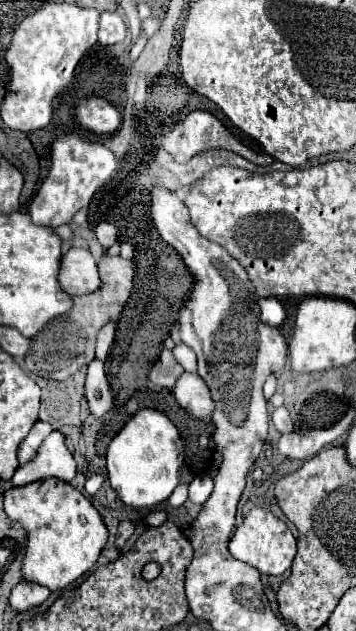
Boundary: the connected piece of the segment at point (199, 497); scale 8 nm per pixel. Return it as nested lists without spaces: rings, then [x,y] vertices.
[[[199,474],[189,484],[189,500],[193,504],[203,504],[213,492],[213,478],[209,474]]]

